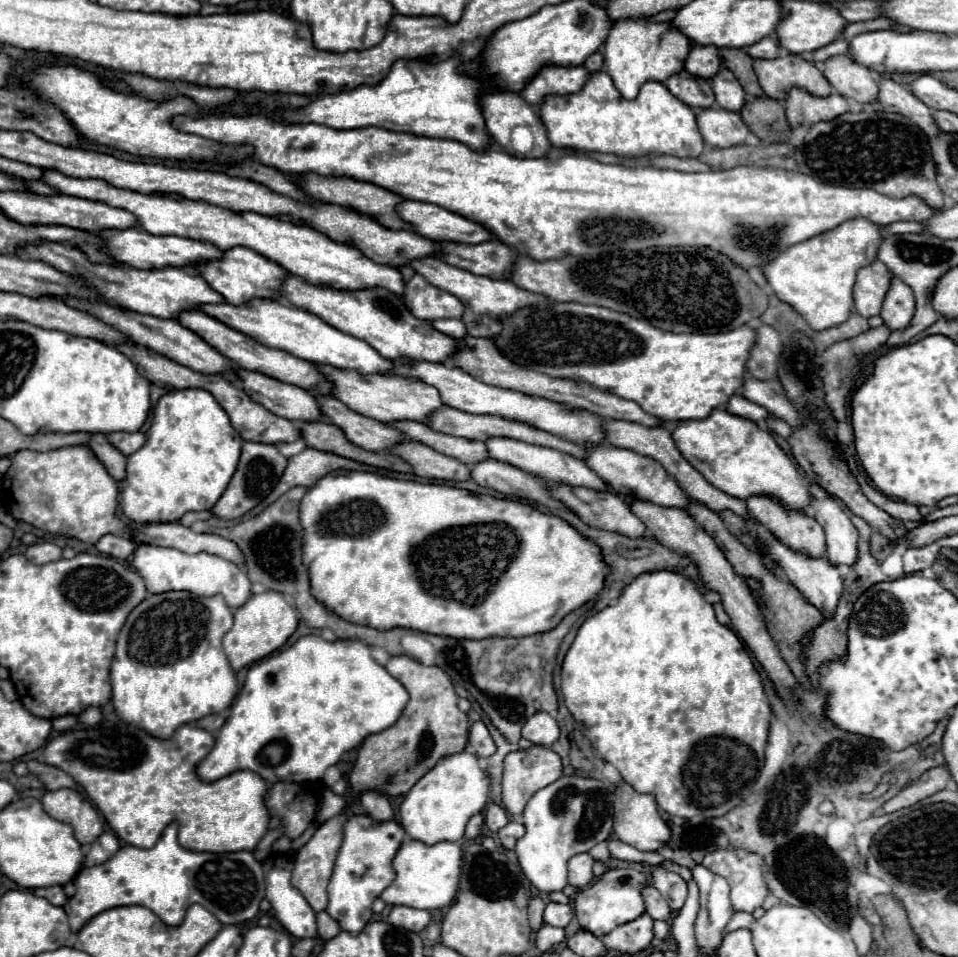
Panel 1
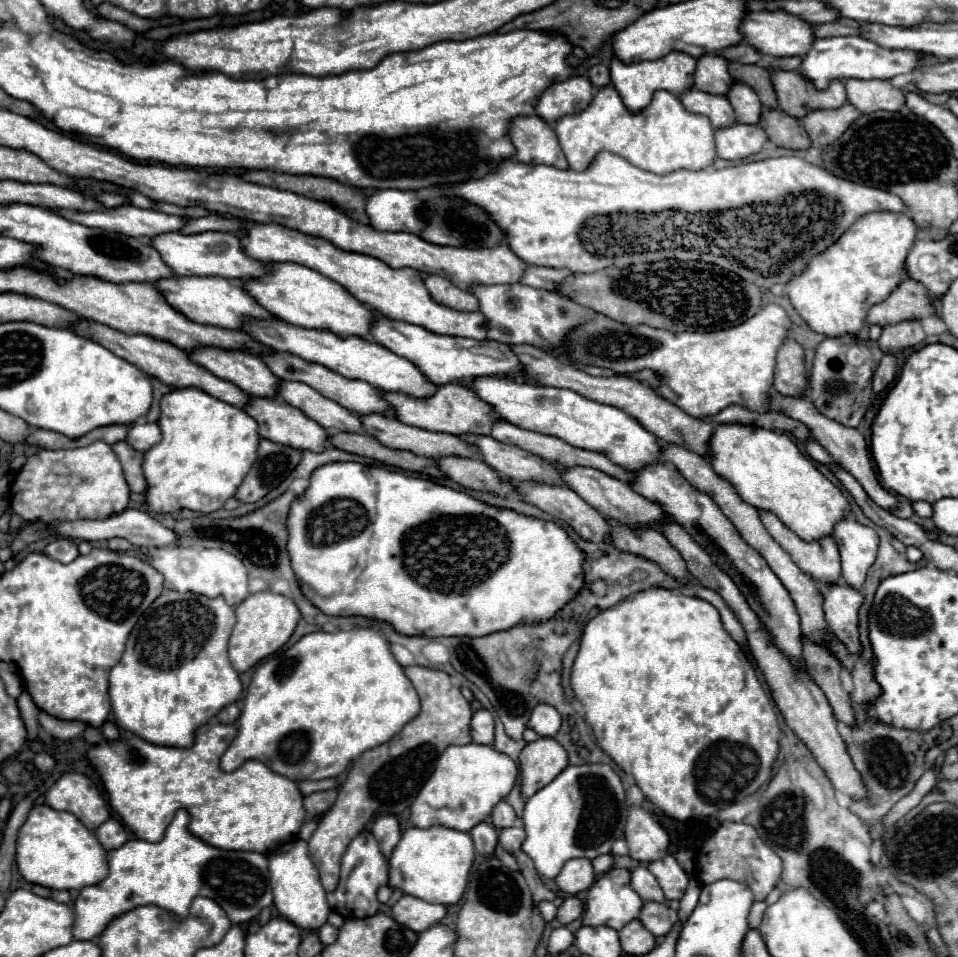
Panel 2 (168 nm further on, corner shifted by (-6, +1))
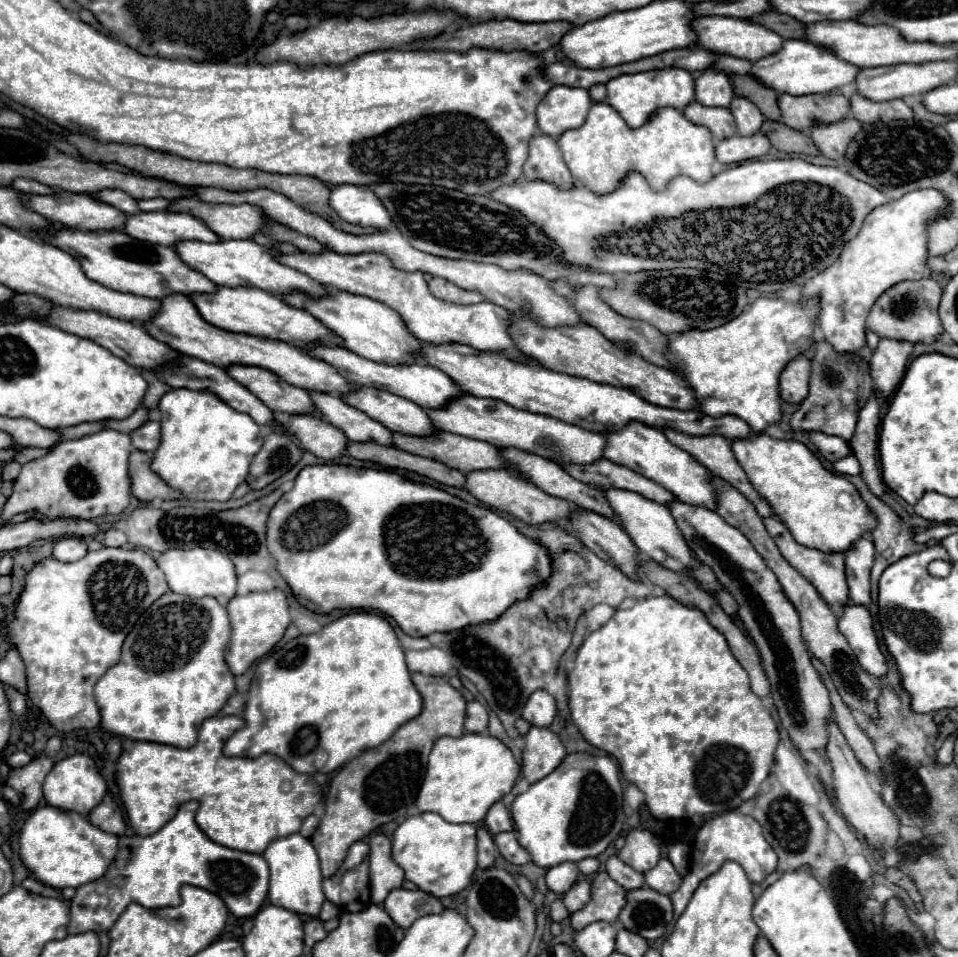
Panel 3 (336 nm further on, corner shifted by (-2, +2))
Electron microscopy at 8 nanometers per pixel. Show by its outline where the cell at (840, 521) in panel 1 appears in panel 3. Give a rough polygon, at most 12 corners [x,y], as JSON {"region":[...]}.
{"region":[[861,537],[845,551],[849,599],[869,605],[875,547]]}

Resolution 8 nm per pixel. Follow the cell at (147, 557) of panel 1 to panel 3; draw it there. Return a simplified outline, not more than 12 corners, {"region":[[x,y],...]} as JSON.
{"region":[[203,547],[161,553],[173,593],[235,597],[235,565]]}

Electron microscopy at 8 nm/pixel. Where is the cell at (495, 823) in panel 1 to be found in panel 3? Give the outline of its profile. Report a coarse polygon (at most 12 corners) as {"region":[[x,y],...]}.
{"region":[[497,801],[485,827],[491,833],[513,831],[513,819],[505,805]]}

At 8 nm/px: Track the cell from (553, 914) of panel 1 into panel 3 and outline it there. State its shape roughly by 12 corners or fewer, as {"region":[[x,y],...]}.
{"region":[[579,881],[563,895],[569,913],[591,899],[589,881]]}

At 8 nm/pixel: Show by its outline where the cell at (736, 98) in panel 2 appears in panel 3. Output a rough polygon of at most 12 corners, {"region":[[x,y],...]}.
{"region":[[733,97],[731,113],[739,135],[761,129],[763,113],[743,97]]}

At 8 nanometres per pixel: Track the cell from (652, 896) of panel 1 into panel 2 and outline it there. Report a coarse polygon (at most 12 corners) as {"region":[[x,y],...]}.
{"region":[[645,866],[631,870],[629,884],[641,900],[665,902],[663,890]]}

